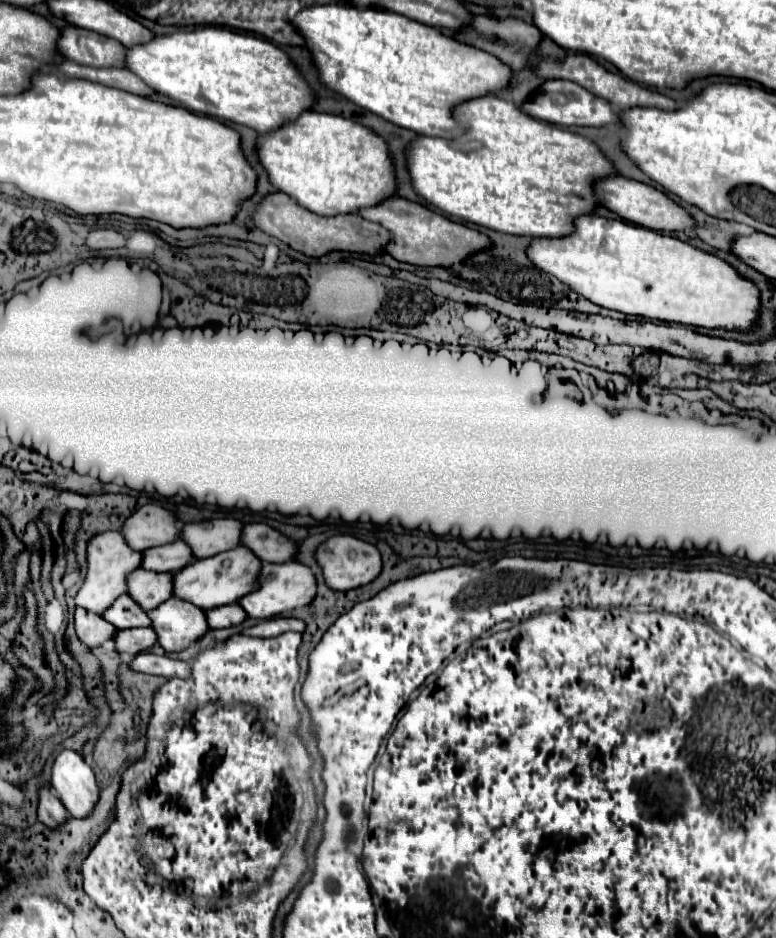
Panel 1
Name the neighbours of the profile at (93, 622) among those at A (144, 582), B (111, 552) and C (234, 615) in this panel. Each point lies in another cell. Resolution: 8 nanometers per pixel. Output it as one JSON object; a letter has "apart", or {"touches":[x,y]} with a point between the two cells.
{"A":"apart","B":{"touches":[89,610]},"C":"apart"}

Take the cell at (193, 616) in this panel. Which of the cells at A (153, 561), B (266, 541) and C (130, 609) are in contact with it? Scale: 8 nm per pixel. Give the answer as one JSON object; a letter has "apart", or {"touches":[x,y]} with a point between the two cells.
{"A":"apart","B":"apart","C":{"touches":[149,618]}}

